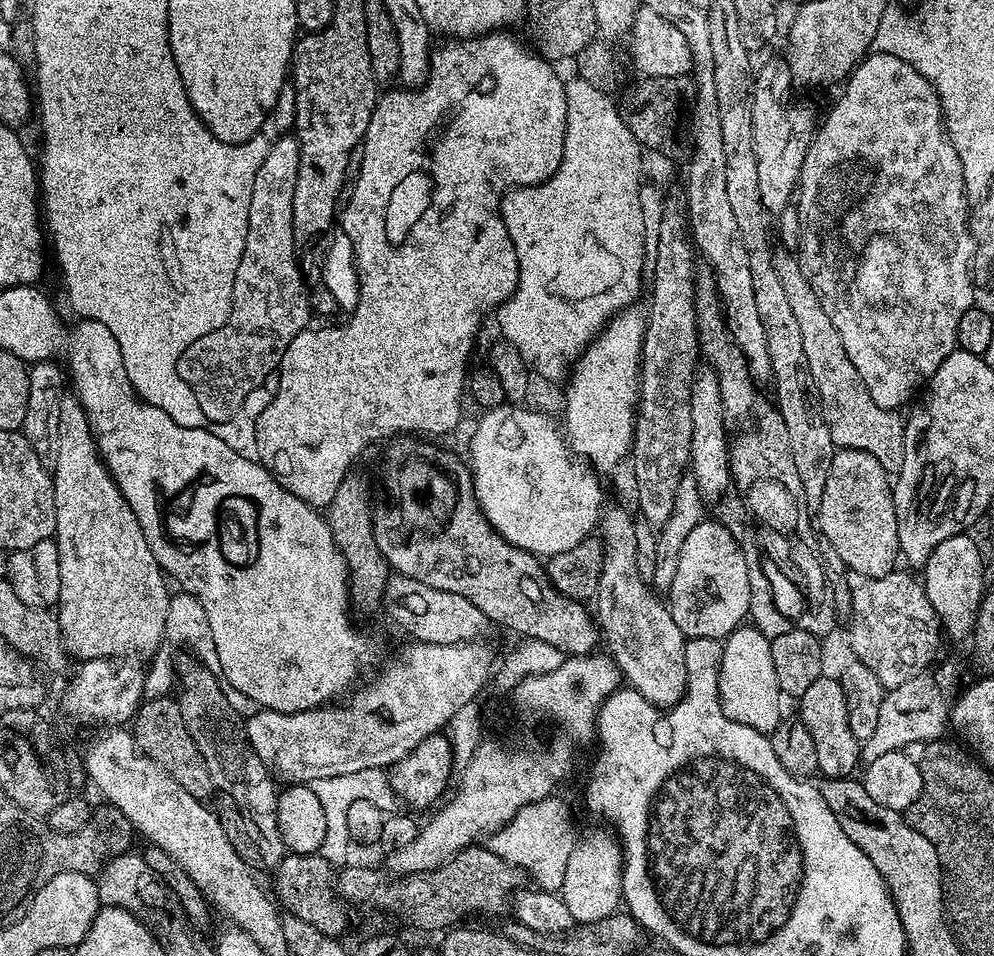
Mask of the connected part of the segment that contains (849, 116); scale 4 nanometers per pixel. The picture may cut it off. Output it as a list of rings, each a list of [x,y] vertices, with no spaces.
[[[872,50],[852,69],[852,75],[847,77],[843,88],[844,93],[837,98],[828,117],[825,120],[823,117],[817,127],[802,162],[796,204],[800,213],[798,259],[802,274],[806,274],[806,282],[814,286],[814,294],[818,294],[818,302],[822,302],[822,310],[826,310],[826,318],[834,322],[834,330],[838,330],[842,346],[846,346],[846,354],[850,354],[850,362],[854,362],[870,398],[878,406],[896,410],[901,407],[899,404],[906,403],[916,391],[917,395],[931,380],[938,366],[946,362],[951,352],[957,351],[958,321],[962,319],[962,314],[966,314],[966,310],[974,307],[975,300],[972,299],[976,296],[972,259],[976,257],[977,237],[973,236],[970,227],[970,197],[964,185],[962,158],[958,158],[958,149],[948,137],[936,87],[922,74],[918,74],[910,62],[902,62],[902,58],[894,54]]]

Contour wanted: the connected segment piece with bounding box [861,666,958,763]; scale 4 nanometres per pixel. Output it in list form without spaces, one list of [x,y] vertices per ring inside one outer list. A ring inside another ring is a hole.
[[[954,666],[934,669],[924,669],[902,685],[885,691],[881,709],[878,710],[877,727],[870,738],[861,743],[861,759],[865,763],[883,754],[903,751],[912,743],[934,742],[947,733],[945,730],[948,730],[952,706],[958,694],[958,670]]]

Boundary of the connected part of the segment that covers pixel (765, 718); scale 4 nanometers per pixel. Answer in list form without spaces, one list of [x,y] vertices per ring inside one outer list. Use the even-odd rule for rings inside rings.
[[[739,626],[723,641],[724,653],[720,663],[720,705],[734,722],[742,722],[754,730],[771,734],[782,719],[782,693],[774,674],[772,641],[754,626]]]

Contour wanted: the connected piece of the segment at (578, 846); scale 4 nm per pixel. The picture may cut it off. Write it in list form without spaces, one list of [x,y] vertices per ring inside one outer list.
[[[592,832],[585,840],[577,839],[573,853],[569,856],[565,881],[558,895],[566,902],[576,924],[589,924],[613,915],[622,904],[622,870],[624,853],[619,839],[603,840],[598,833]]]

